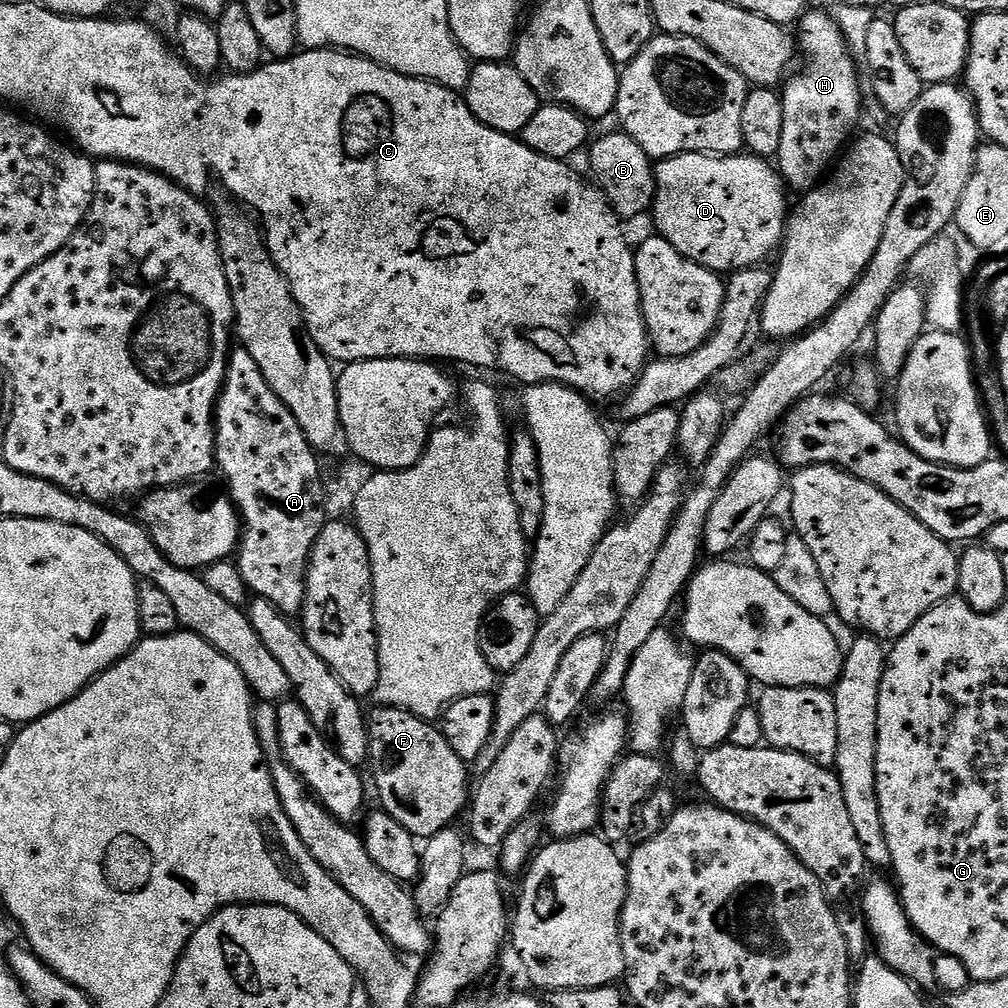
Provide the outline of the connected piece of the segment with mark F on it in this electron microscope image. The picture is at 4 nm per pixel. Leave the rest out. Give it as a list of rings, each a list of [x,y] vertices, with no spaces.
[[[378,706],[374,710],[367,717],[368,762],[369,765],[372,764],[372,774],[383,811],[388,812],[400,825],[405,826],[406,830],[418,840],[428,839],[438,831],[451,827],[470,802],[467,763],[458,758],[458,754],[455,754],[446,742],[439,727],[433,723],[419,719],[408,711],[402,711],[401,708]]]

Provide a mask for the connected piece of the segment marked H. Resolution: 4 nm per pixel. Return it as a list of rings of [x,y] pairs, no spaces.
[[[805,12],[798,21],[799,28],[798,48],[808,55],[808,65],[796,77],[783,81],[782,142],[774,160],[785,185],[803,194],[825,179],[830,165],[853,139],[852,131],[860,120],[860,80],[839,26],[826,13]]]

